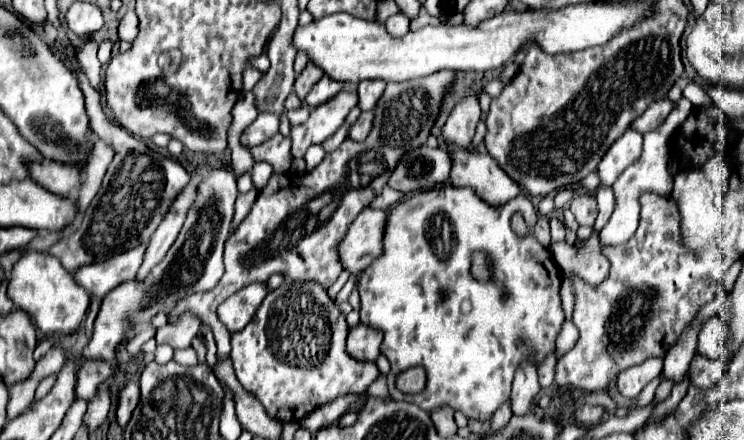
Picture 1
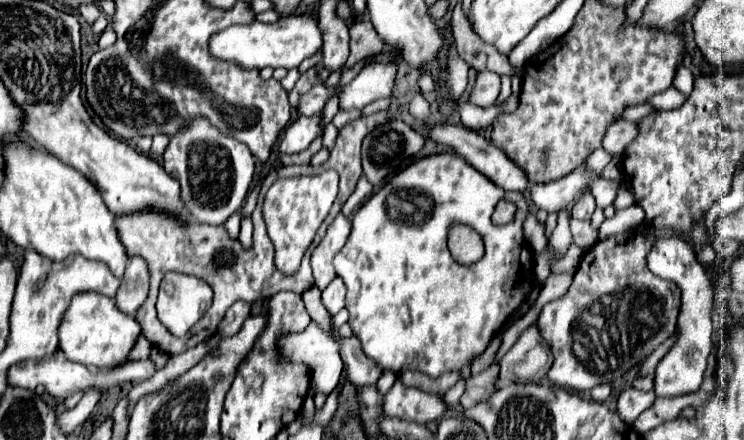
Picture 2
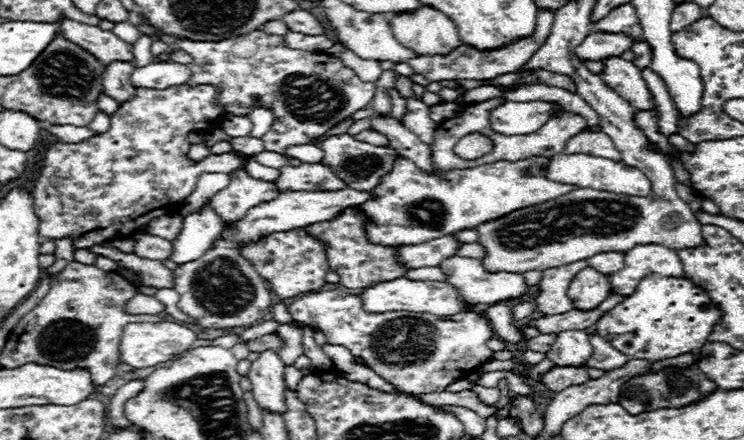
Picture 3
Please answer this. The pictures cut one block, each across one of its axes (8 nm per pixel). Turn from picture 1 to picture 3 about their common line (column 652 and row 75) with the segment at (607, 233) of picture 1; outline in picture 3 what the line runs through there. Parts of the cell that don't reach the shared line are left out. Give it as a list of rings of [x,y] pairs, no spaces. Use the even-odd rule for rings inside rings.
[[[154,62],[148,64],[144,68],[136,68],[130,74],[130,82],[134,86],[156,86],[156,88],[164,88],[164,86],[180,86],[186,84],[188,78],[192,76],[192,70],[188,64],[162,64],[162,62]]]

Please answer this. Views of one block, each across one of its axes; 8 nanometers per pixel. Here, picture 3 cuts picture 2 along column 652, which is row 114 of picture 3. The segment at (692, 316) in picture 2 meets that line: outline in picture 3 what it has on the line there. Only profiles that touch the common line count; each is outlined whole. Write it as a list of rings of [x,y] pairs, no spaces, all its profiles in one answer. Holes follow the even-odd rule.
[[[256,104],[246,116],[252,120],[252,132],[250,132],[250,136],[254,136],[254,138],[262,138],[270,130],[270,126],[274,122],[272,110],[268,110],[268,108],[260,106],[260,104]]]

